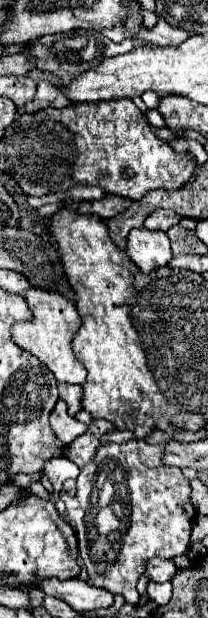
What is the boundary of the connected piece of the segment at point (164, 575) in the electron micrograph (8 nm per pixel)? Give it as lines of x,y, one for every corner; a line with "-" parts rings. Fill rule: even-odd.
151,558
151,562
147,562
147,568
145,568
145,572
149,574
149,580
153,582
167,582
175,576
177,570
179,570
177,564
165,558

